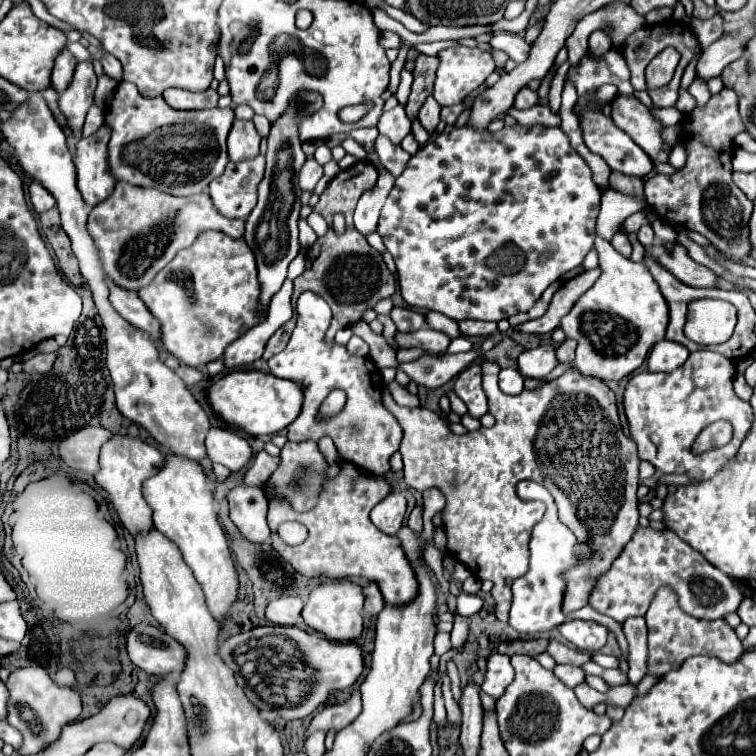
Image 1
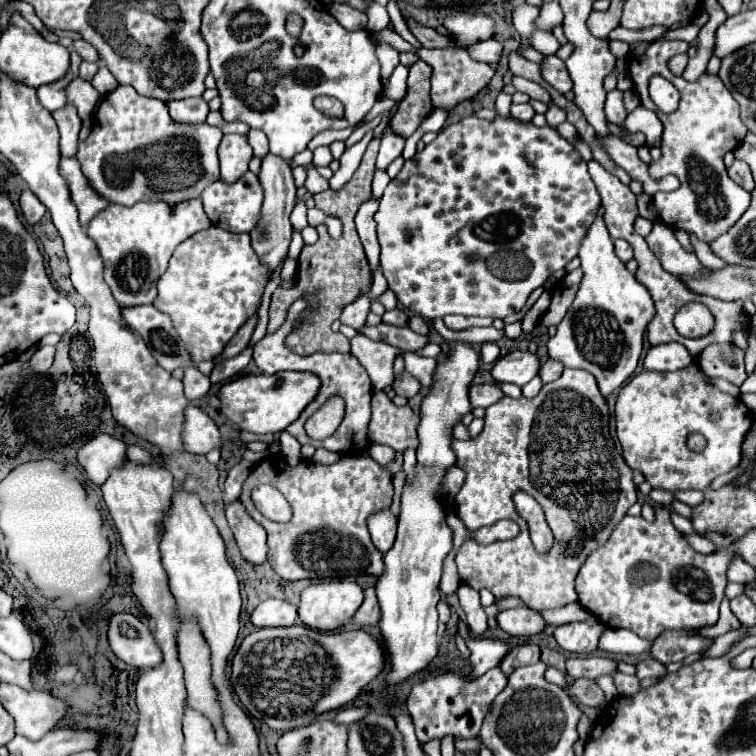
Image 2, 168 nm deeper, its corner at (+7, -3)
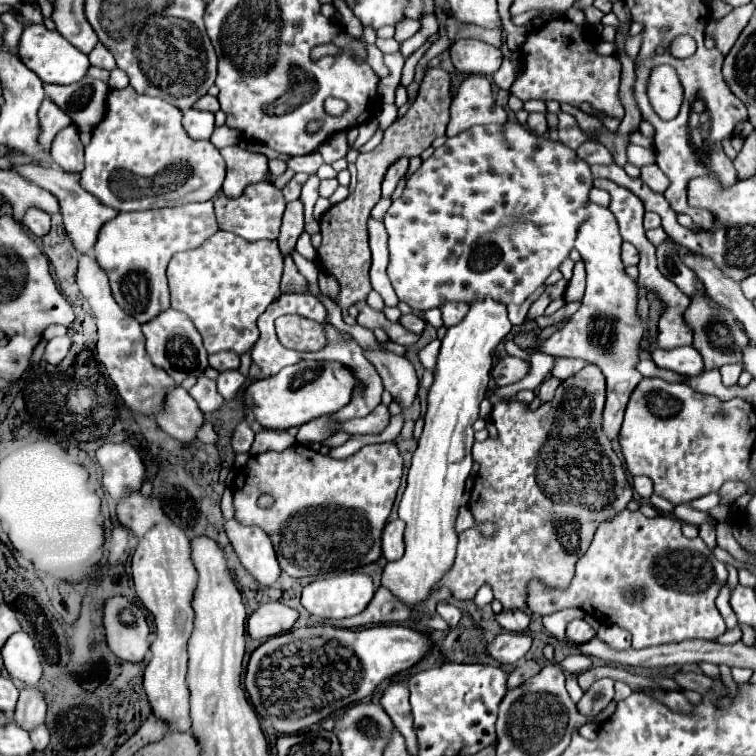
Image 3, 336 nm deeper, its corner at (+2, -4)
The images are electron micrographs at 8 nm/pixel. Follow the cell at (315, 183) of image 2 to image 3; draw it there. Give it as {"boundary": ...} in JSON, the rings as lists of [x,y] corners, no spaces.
{"boundary":[[[319,152],[305,154],[305,156],[295,156],[295,158],[287,160],[287,166],[293,172],[307,172],[307,174],[315,174],[321,164],[323,164],[323,158],[321,158]]]}

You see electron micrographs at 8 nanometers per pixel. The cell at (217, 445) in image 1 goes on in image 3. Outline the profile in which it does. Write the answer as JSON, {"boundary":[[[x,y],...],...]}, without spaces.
{"boundary":[[[173,386],[167,392],[165,406],[161,412],[153,414],[153,420],[159,424],[159,428],[163,428],[179,442],[191,442],[197,428],[205,422],[197,402],[183,386]]]}

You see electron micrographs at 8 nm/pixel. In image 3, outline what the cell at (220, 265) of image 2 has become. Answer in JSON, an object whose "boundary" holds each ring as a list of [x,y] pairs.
{"boundary":[[[219,230],[201,248],[179,252],[171,258],[167,268],[171,308],[193,320],[209,354],[233,350],[241,356],[259,338],[257,318],[279,296],[281,274],[283,256],[277,240],[247,242],[237,234]]]}

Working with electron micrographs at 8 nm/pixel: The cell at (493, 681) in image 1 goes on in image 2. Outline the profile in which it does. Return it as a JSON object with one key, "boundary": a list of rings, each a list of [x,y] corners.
{"boundary":[[[494,667],[478,679],[470,679],[462,675],[458,677],[458,673],[444,673],[444,675],[430,677],[424,683],[414,685],[406,705],[414,721],[418,741],[426,743],[430,739],[442,739],[444,735],[466,737],[466,739],[478,737],[484,715],[488,713],[494,697],[506,687],[506,683],[508,683],[506,673],[502,673],[500,667]]]}

